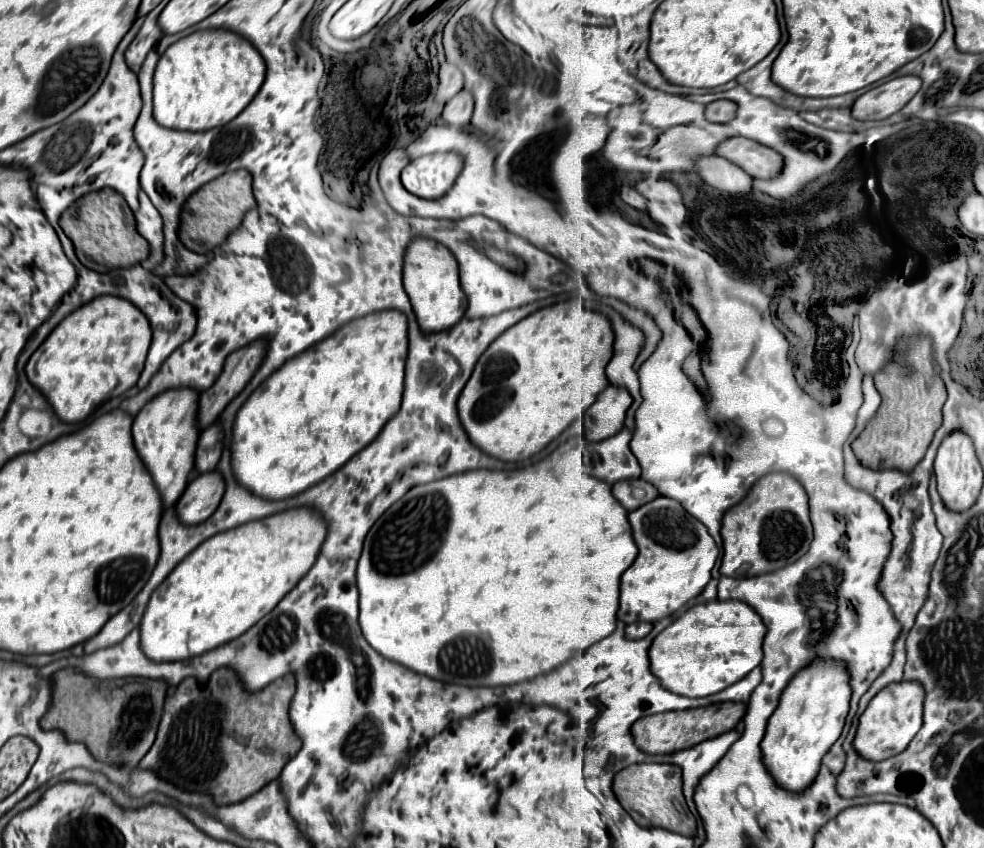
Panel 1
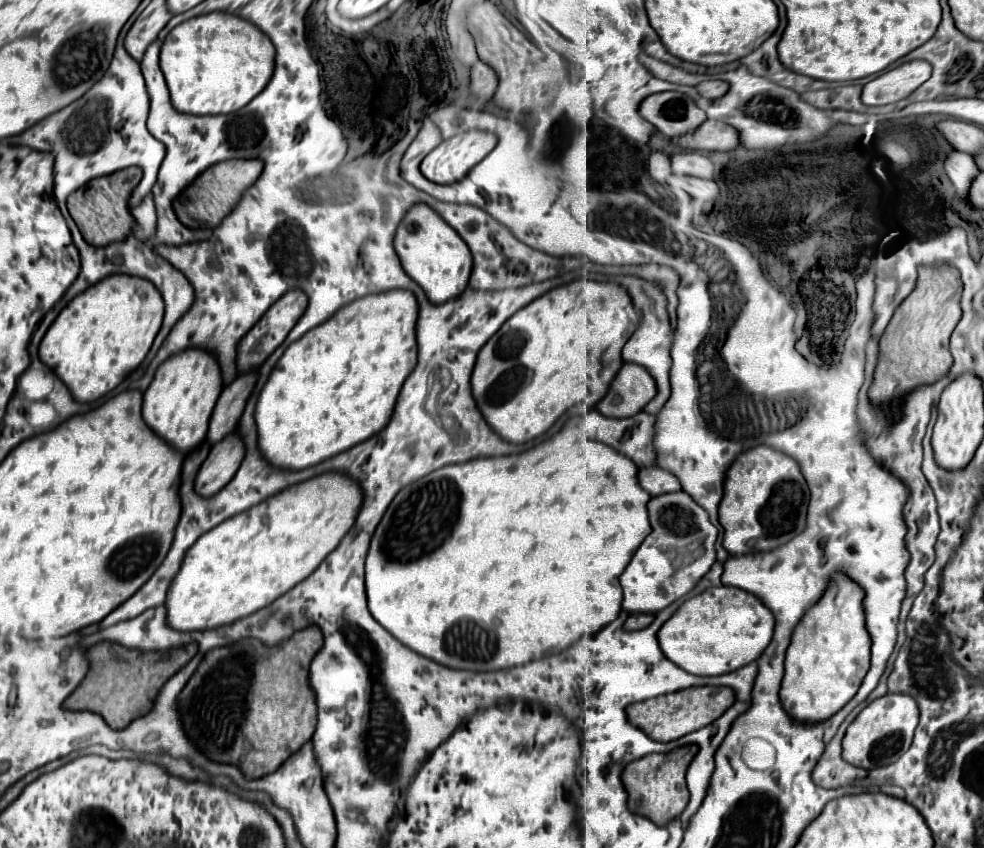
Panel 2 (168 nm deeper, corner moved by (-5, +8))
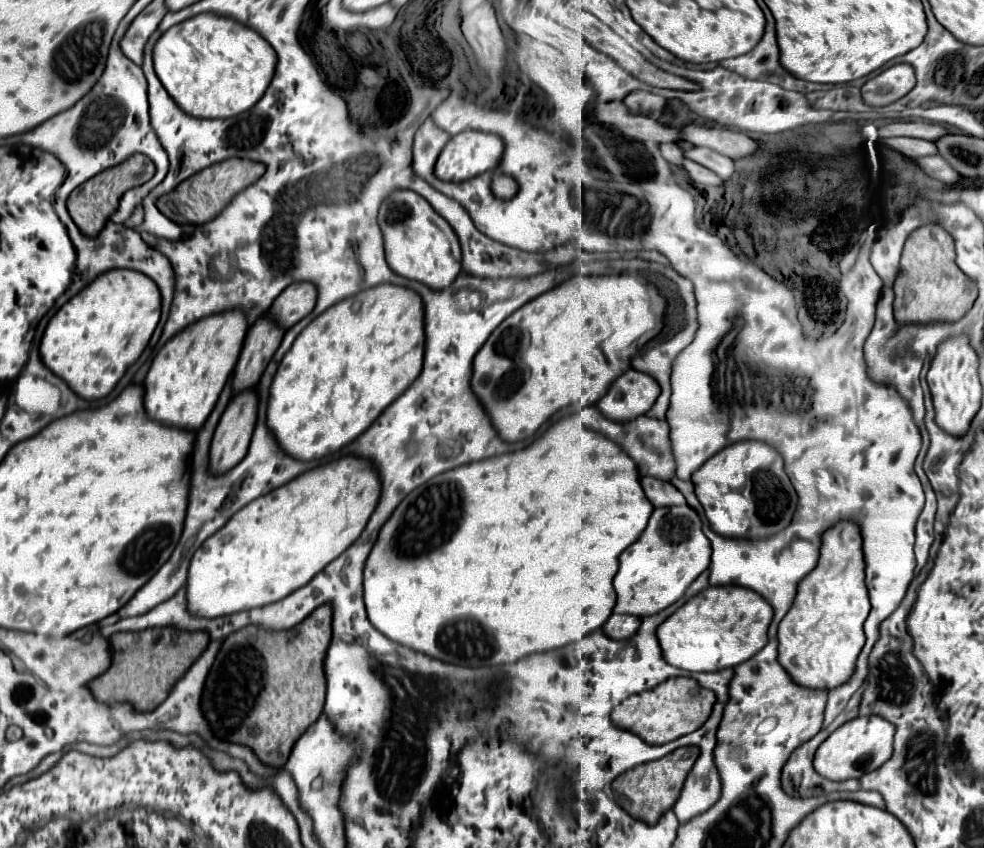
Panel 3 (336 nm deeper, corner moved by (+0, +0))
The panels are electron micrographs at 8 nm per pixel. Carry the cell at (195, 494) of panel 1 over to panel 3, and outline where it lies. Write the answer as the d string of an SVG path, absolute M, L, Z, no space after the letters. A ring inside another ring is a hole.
M255 389L243 391L235 399L231 399L211 443L209 453L211 475L223 475L231 471L247 455L251 433L255 427L255 417L257 417Z

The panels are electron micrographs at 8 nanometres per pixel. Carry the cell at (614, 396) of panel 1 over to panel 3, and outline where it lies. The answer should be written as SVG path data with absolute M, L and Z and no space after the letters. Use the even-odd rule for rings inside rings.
M629 369L617 377L609 387L607 395L599 399L597 409L603 417L625 423L645 415L659 397L659 385L647 373Z

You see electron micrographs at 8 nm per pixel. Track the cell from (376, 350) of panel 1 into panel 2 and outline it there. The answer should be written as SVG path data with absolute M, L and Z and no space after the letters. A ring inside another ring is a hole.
M408 289L374 293L340 307L334 317L294 341L276 363L258 405L258 447L280 469L304 469L382 431L402 383L414 371L418 303Z

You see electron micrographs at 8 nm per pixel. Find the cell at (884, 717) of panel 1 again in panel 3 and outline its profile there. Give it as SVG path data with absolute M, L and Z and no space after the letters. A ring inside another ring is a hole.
M857 717L853 721L847 721L843 727L833 731L817 749L815 753L815 771L821 773L825 779L831 781L847 781L847 779L859 779L863 773L875 771L893 755L893 733L897 727L887 723L887 719L881 717Z

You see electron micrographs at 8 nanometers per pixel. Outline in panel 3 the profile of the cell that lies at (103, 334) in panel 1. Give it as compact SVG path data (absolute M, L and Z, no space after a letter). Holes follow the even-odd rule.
M113 269L105 275L99 275L95 283L87 285L79 291L71 301L67 301L49 321L45 335L41 339L41 361L49 367L57 377L67 381L67 385L83 399L93 401L107 397L117 381L125 375L127 367L131 367L141 353L145 351L157 323L161 317L161 295L157 285L147 277L139 275L137 271L129 269Z

